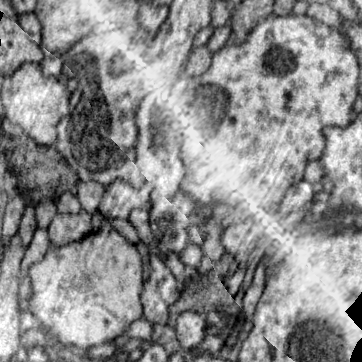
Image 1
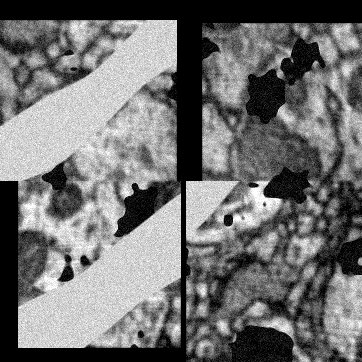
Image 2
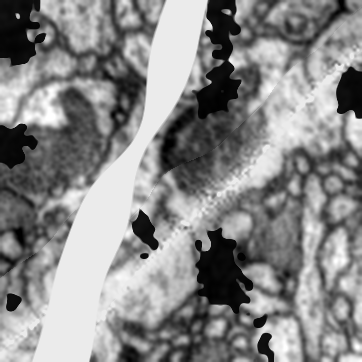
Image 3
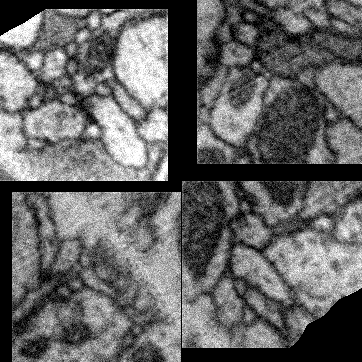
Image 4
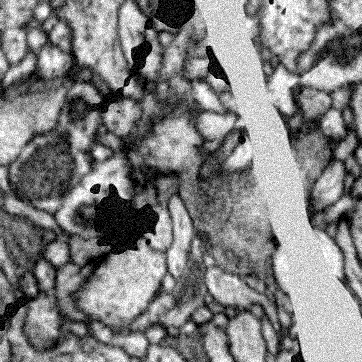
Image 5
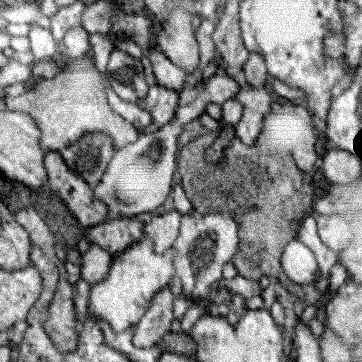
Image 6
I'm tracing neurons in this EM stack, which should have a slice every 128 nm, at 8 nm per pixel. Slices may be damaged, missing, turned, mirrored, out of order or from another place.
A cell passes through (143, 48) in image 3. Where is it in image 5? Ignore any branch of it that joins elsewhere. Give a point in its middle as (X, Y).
(132, 24)

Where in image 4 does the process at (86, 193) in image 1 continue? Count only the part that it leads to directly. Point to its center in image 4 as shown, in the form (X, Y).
(238, 107)

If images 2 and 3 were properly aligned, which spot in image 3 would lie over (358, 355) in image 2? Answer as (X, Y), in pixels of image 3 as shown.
(361, 315)

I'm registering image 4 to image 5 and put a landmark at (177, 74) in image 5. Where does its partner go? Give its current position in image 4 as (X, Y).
(222, 281)

